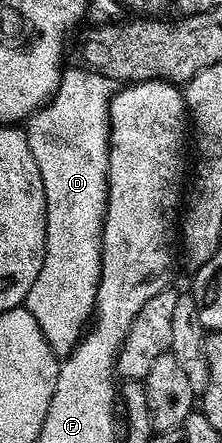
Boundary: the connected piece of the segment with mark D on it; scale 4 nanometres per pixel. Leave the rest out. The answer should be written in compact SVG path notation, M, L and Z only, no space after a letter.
M67 66L62 79L51 99L29 119L24 130L28 137L28 149L36 157L40 177L44 181L46 198L46 252L44 265L28 289L25 308L36 317L36 325L54 350L55 355L65 357L74 350L92 316L98 292L98 282L102 276L102 222L106 216L106 194L108 193L108 153L110 152L110 101L116 90L115 80L87 69L85 66Z

